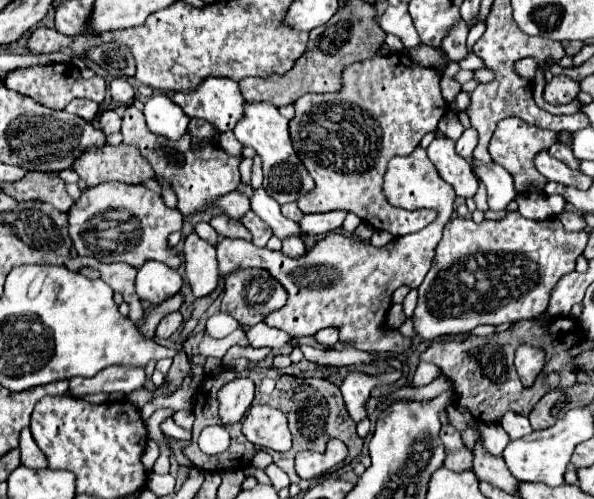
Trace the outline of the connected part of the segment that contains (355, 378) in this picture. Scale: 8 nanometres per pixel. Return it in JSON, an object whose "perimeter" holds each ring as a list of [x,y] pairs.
{"perimeter":[[[350,370],[348,372],[340,390],[342,390],[348,412],[354,418],[354,422],[360,422],[362,418],[366,418],[364,402],[368,400],[372,388],[380,386],[382,382],[394,382],[394,380],[396,380],[396,374],[390,374],[390,372],[384,372],[380,376],[372,376],[372,374],[360,372],[360,370]]]}

